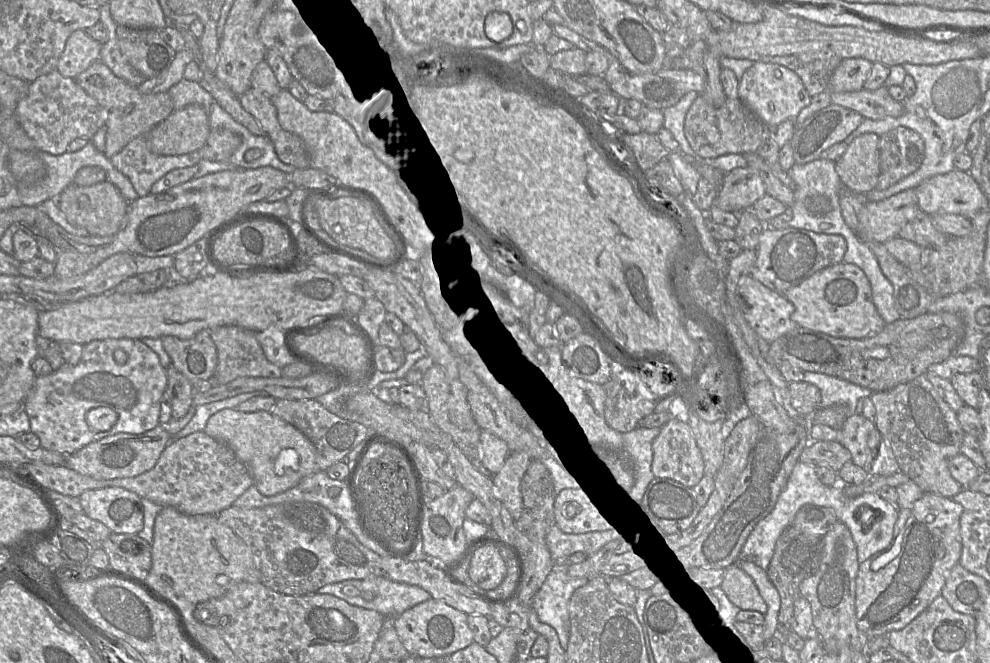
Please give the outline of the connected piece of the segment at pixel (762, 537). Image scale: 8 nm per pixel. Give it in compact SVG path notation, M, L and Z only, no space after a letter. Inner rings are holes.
M801 461L796 463L775 507L757 523L747 538L740 559L748 559L766 571L772 560L777 541L787 531L797 512L804 505L826 507L834 511L838 520L843 522L852 534L857 546L859 563L866 561L877 552L883 551L891 544L899 508L884 500L878 493L864 493L854 498L848 498L844 494L844 487L848 484L839 482L833 486L826 486L817 477L815 468Z

